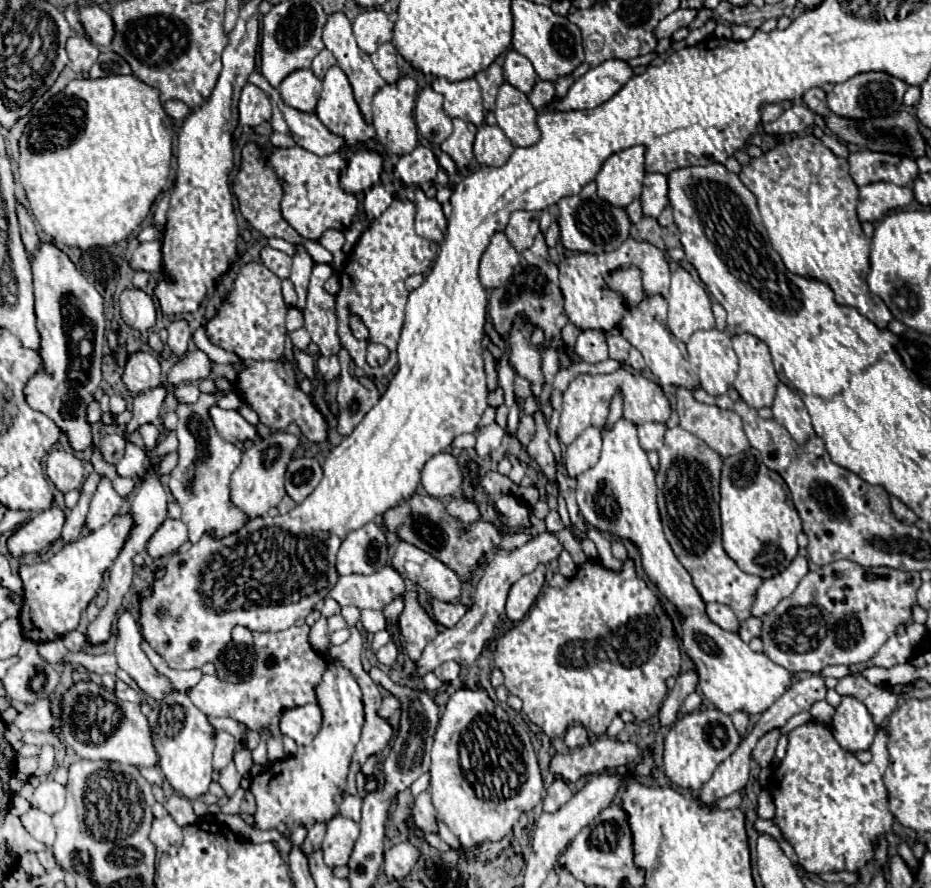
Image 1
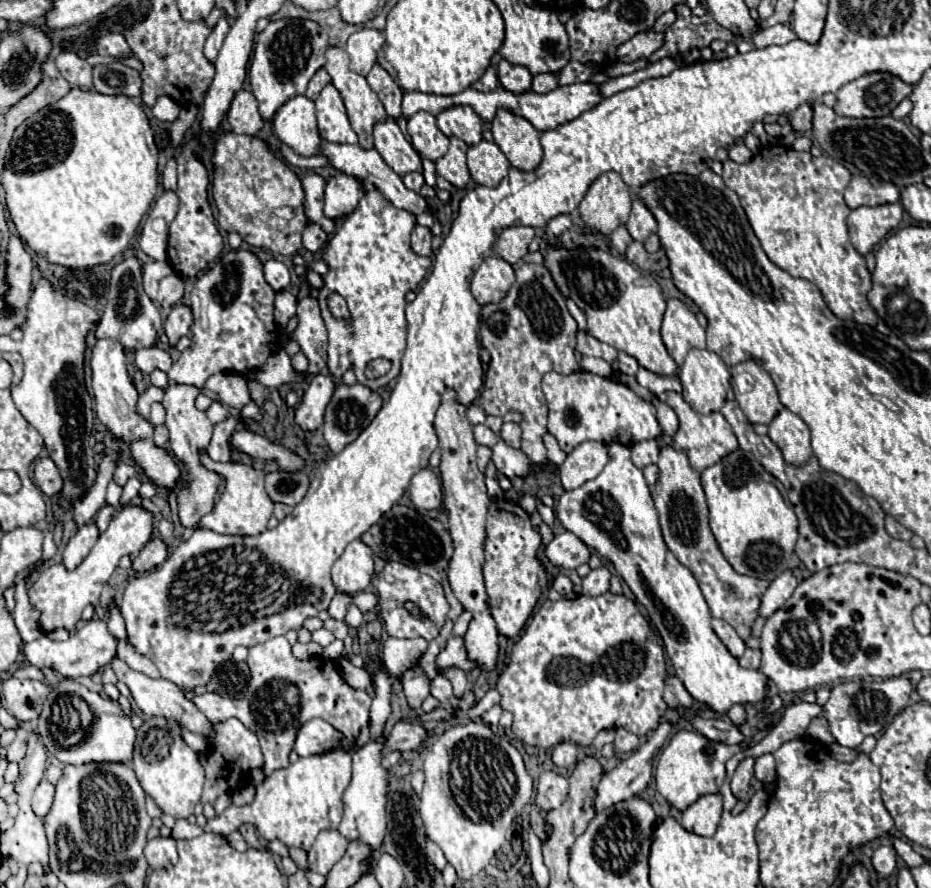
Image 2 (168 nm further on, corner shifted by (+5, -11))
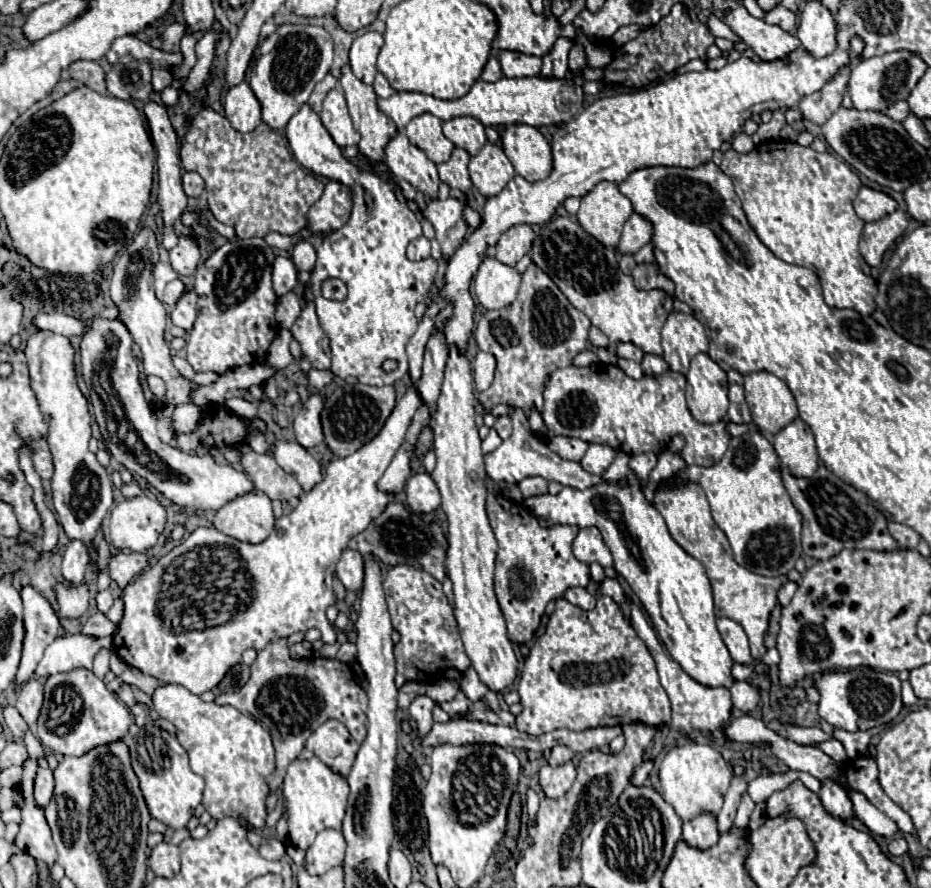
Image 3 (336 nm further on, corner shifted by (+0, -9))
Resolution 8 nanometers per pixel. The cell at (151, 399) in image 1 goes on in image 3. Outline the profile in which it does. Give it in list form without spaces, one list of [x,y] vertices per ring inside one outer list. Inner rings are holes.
[[[236,238],[220,246],[204,264],[198,266],[194,284],[194,292],[198,294],[198,318],[186,344],[186,360],[192,364],[194,372],[224,374],[234,366],[248,366],[266,360],[268,348],[278,332],[278,322],[274,318],[276,294],[272,290],[272,264],[274,252],[262,238]]]

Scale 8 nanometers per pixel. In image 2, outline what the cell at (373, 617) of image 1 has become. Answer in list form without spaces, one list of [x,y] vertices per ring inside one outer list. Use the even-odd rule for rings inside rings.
[[[349,606],[349,608],[347,608],[347,614],[345,614],[345,622],[347,622],[349,626],[353,626],[353,628],[359,628],[359,626],[363,624],[363,614],[361,614],[361,610],[359,610],[357,606]]]

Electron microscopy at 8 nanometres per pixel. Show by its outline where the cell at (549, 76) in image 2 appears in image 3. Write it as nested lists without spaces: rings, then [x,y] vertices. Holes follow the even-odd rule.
[[[558,38],[552,52],[542,58],[542,76],[544,78],[564,78],[568,68],[568,50],[574,42]]]

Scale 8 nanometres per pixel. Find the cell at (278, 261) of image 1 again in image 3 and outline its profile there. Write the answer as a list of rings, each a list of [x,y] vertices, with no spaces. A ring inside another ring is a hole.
[[[284,256],[276,258],[274,270],[272,270],[272,282],[274,282],[276,296],[282,296],[296,286],[296,282],[298,282],[296,274],[298,274],[298,270],[290,258],[284,258]]]

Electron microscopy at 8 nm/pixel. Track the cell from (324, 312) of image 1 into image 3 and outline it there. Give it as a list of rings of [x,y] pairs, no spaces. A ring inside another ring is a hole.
[[[312,300],[304,302],[302,314],[298,316],[290,332],[300,342],[302,354],[312,364],[312,368],[318,370],[330,368],[330,338],[326,336],[326,332],[318,322],[316,306]]]

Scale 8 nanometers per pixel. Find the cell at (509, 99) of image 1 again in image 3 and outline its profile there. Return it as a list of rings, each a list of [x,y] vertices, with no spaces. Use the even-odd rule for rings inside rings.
[[[510,124],[502,132],[502,148],[516,174],[528,182],[544,180],[552,172],[552,152],[546,136],[528,124]]]

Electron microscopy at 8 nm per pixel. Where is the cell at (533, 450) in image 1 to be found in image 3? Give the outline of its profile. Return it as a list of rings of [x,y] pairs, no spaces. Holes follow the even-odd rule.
[[[530,264],[522,274],[520,292],[514,306],[522,312],[508,312],[508,306],[502,310],[486,310],[476,324],[474,336],[480,350],[496,356],[494,382],[486,392],[478,394],[478,402],[486,412],[498,404],[506,404],[522,408],[524,414],[530,416],[532,408],[542,412],[542,392],[548,374],[570,366],[574,356],[586,350],[590,320],[568,302],[550,276],[536,264]]]

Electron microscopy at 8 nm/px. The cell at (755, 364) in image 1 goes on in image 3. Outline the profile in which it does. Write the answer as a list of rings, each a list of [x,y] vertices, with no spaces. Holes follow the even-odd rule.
[[[766,370],[746,374],[744,392],[752,410],[752,422],[764,434],[776,434],[798,416],[794,396],[786,382]]]

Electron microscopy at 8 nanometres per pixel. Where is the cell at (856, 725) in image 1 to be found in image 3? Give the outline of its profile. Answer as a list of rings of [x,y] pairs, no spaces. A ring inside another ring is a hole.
[[[858,668],[848,672],[828,672],[818,678],[816,688],[820,692],[818,714],[834,728],[842,728],[846,732],[872,730],[876,726],[890,724],[900,716],[904,708],[902,696],[900,696],[902,684],[898,676],[890,672],[876,672],[870,668]]]

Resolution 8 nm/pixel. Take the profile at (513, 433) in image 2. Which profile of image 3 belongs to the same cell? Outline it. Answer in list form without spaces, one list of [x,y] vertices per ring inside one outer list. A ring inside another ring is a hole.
[[[500,416],[500,418],[496,420],[496,424],[494,424],[494,430],[498,432],[498,436],[500,436],[502,440],[510,438],[510,434],[512,434],[512,422],[510,422],[510,418],[508,418],[508,416]]]

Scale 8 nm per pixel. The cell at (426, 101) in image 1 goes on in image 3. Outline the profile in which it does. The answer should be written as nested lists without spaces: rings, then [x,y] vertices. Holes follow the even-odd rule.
[[[420,114],[406,126],[406,136],[414,146],[426,152],[434,164],[442,164],[450,158],[454,144],[442,134],[442,120],[432,114]]]

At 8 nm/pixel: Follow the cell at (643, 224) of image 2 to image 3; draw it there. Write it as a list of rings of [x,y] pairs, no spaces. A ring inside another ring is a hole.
[[[632,214],[626,224],[624,224],[624,232],[618,244],[618,252],[638,252],[646,242],[650,242],[654,232],[654,226],[650,226],[650,222],[646,222],[646,218],[642,218],[640,214]]]

